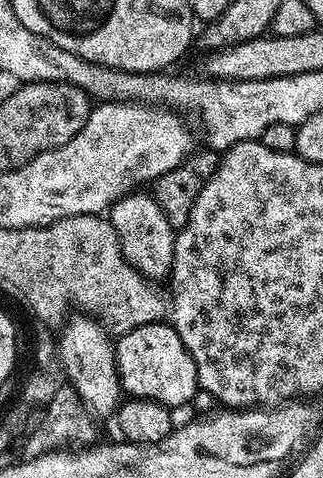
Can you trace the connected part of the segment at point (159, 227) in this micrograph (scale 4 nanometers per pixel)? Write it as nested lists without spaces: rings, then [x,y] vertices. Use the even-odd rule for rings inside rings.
[[[134,190],[121,196],[115,204],[110,205],[108,219],[120,238],[122,252],[138,273],[148,280],[165,281],[174,261],[176,229],[168,222],[164,210],[154,201],[153,195],[146,190]]]

